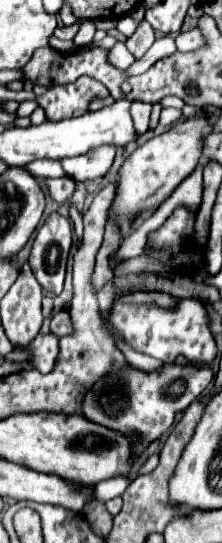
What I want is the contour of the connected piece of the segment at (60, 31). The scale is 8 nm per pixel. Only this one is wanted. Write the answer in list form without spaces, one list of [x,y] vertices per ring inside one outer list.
[[[78,19],[78,21],[72,26],[64,27],[64,25],[60,25],[60,27],[54,31],[54,35],[61,40],[74,40],[74,37],[78,33],[78,27],[81,22],[82,20]]]

